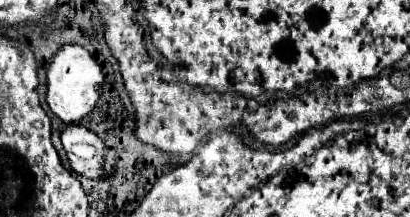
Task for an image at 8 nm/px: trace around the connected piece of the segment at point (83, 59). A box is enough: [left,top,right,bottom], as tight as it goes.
[48,45,104,123]

